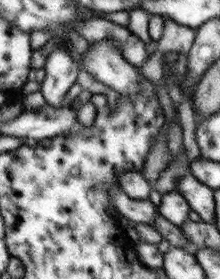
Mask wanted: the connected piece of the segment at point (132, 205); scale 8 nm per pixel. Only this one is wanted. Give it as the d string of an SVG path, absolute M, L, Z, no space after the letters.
M112 187L110 191L112 204L119 210L119 213L131 221L152 225L156 217L160 215L158 207L150 200L135 200L127 196L123 190L118 187Z

